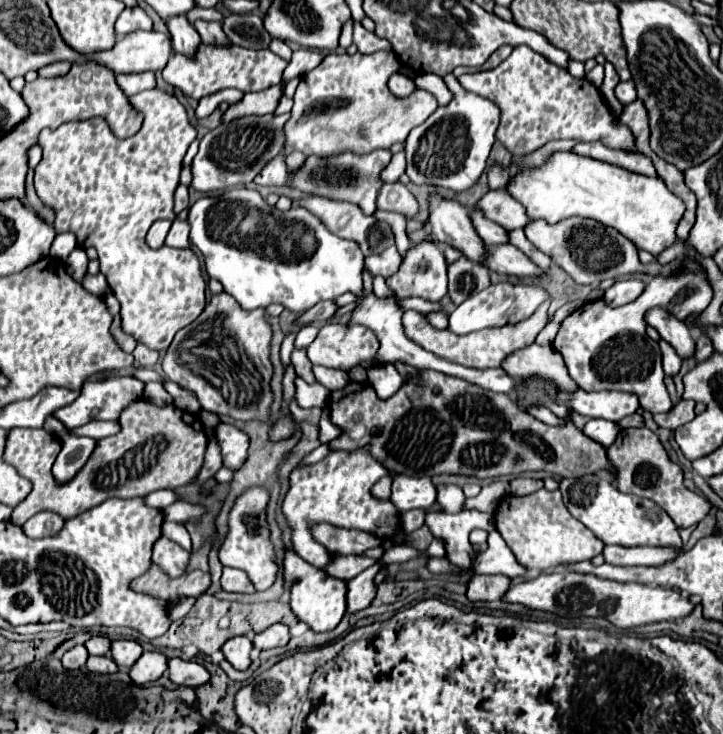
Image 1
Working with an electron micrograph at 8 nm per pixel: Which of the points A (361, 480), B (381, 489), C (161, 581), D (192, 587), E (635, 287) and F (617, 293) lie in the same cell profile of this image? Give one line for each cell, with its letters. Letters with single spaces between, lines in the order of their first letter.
A
B
C D
E F

